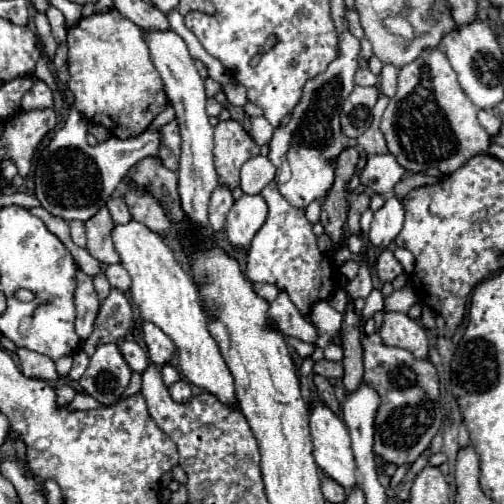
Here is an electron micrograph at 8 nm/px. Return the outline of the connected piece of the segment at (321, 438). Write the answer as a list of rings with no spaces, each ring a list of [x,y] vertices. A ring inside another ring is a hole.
[[[315,401],[313,409],[311,409],[309,427],[311,427],[311,439],[313,439],[313,457],[315,457],[317,465],[323,469],[323,473],[327,473],[329,477],[335,477],[335,481],[339,481],[339,485],[353,489],[357,485],[357,469],[355,469],[349,431],[345,427],[345,423],[327,405],[323,405],[321,401]]]

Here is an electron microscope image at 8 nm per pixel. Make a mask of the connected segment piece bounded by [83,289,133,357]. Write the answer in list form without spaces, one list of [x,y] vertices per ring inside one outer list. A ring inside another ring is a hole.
[[[111,289],[109,297],[101,305],[99,317],[95,321],[95,329],[93,329],[91,337],[87,339],[87,343],[83,345],[83,351],[87,355],[95,353],[93,356],[103,357],[112,347],[111,341],[125,337],[125,333],[129,331],[131,319],[133,319],[131,317],[131,303],[127,301],[127,297],[121,291]],[[97,345],[101,345],[101,347],[97,349]]]

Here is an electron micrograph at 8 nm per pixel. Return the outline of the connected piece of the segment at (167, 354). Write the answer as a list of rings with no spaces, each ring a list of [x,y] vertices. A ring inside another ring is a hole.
[[[143,321],[143,337],[145,337],[147,351],[149,351],[149,359],[155,365],[163,365],[173,357],[175,343],[157,325]]]

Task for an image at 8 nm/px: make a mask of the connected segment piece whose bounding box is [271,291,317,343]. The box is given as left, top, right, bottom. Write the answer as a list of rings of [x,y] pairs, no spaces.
[[[285,291],[271,303],[271,321],[275,321],[275,329],[279,329],[287,337],[301,339],[305,343],[317,341],[317,329],[299,313]]]

